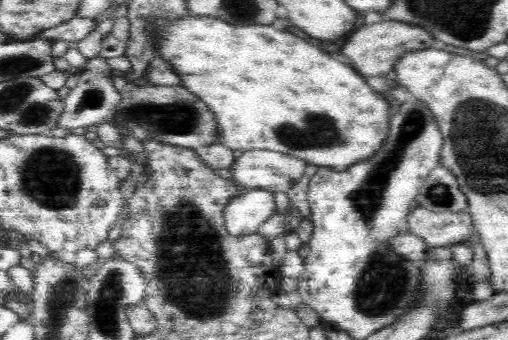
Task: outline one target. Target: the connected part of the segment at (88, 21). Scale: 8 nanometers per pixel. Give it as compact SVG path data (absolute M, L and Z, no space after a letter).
M76 16L55 28L47 28L39 34L34 34L30 40L65 40L67 43L77 43L98 26L99 18L77 18Z

